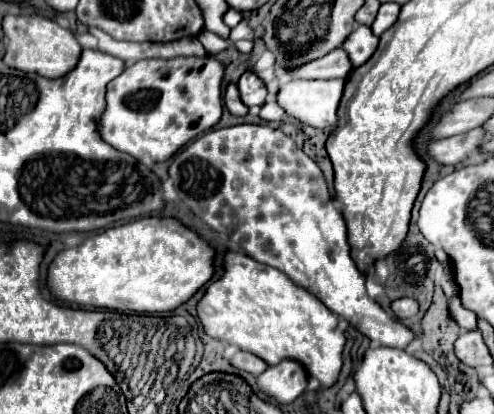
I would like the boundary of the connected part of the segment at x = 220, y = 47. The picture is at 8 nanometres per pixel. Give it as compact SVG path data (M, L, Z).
M203 30L197 37L210 55L216 55L227 48L227 42L210 31Z

